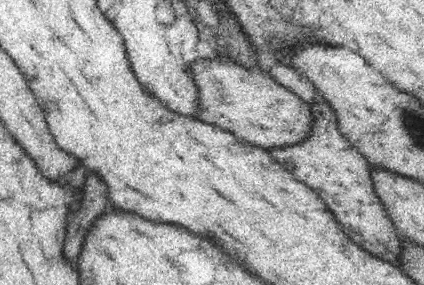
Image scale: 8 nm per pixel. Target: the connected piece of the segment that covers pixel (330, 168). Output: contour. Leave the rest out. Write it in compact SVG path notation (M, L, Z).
M276 61L267 73L283 89L291 91L308 104L312 112L312 125L306 139L296 145L268 149L269 154L275 162L284 165L299 182L313 189L324 200L327 208L335 215L337 224L342 226L344 233L349 234L357 246L375 258L400 265L398 254L403 239L385 212L381 199L375 194L370 174L373 166L340 133L333 109L304 76L281 61Z

